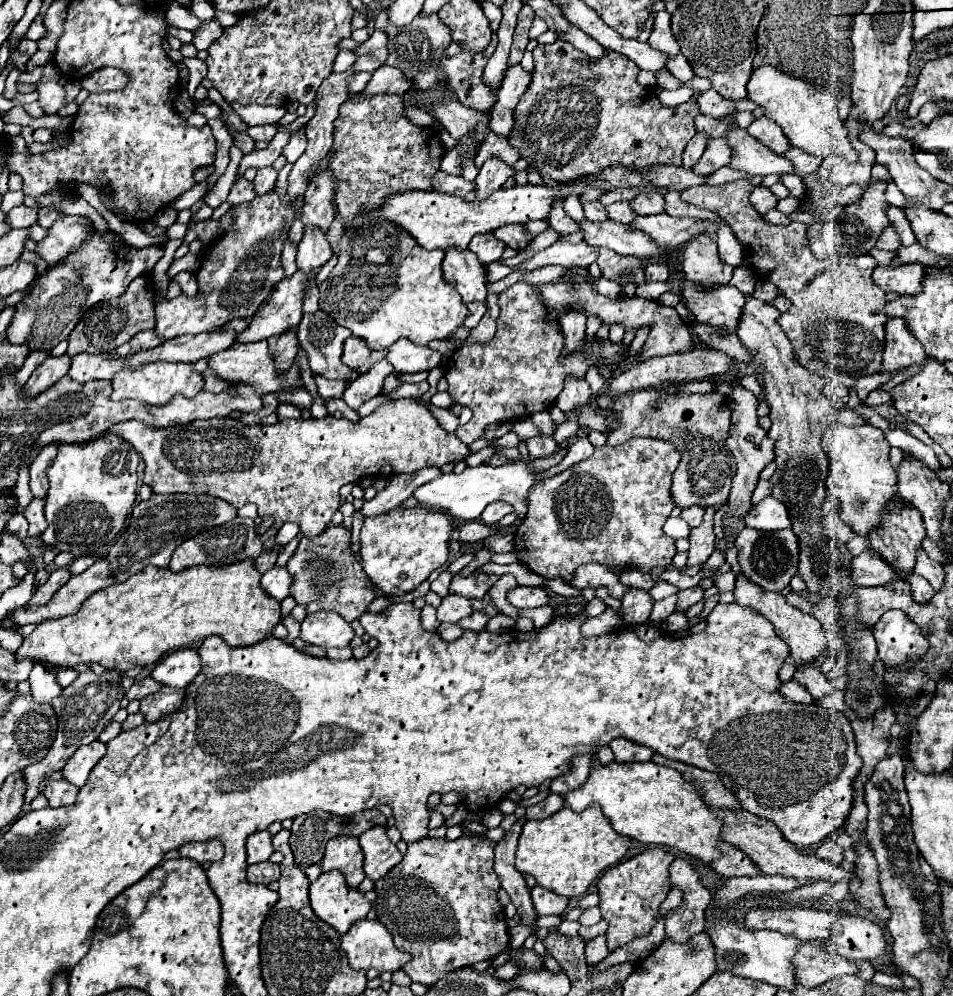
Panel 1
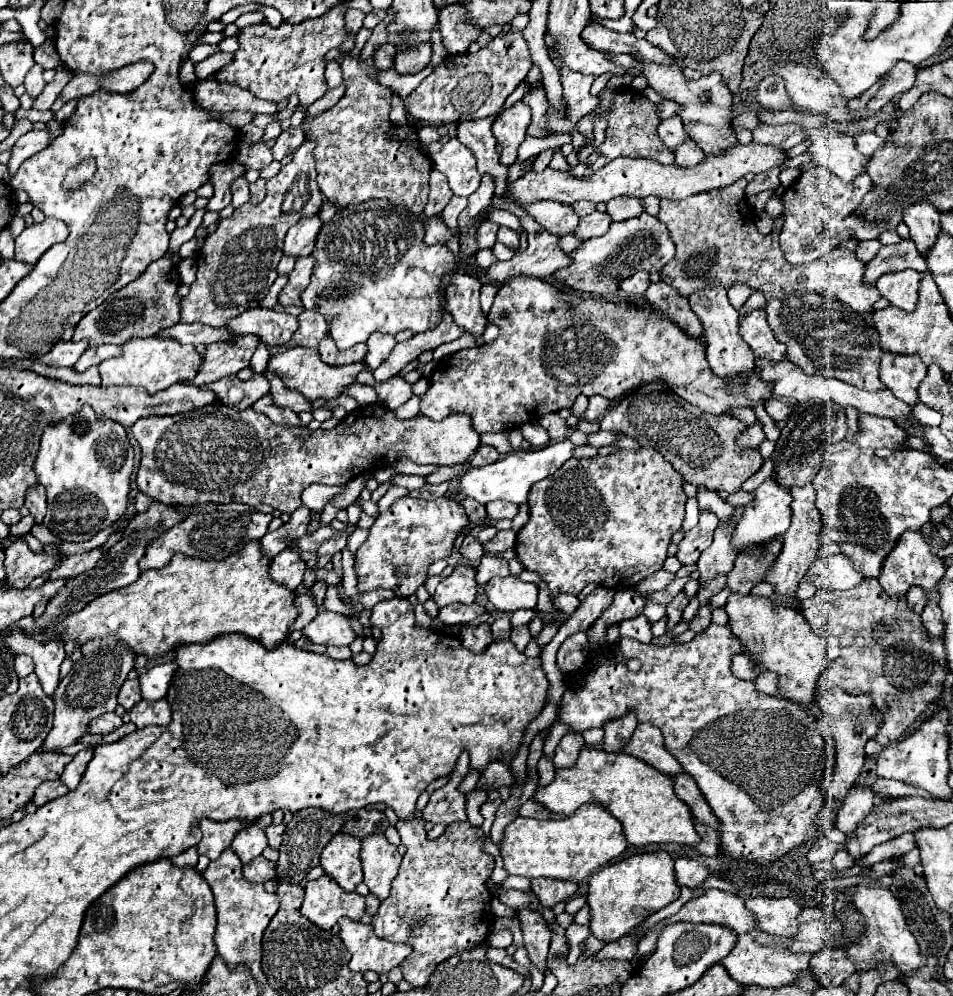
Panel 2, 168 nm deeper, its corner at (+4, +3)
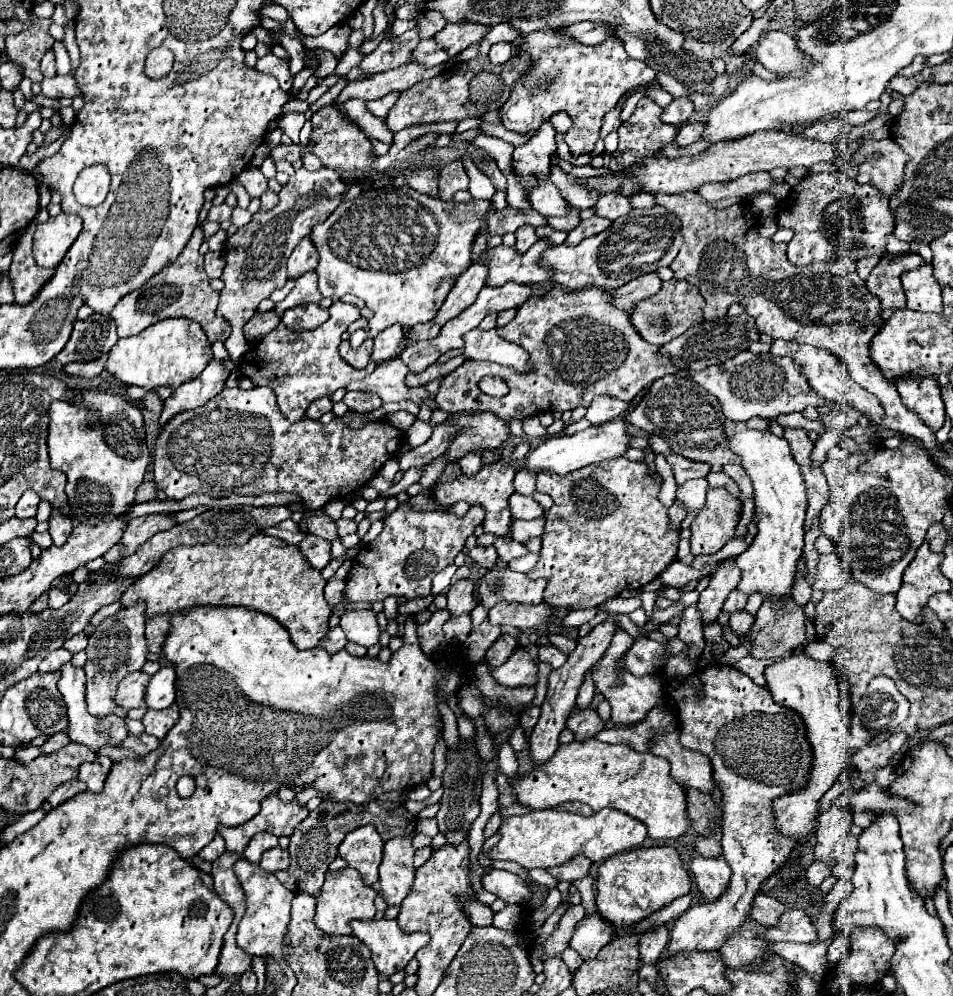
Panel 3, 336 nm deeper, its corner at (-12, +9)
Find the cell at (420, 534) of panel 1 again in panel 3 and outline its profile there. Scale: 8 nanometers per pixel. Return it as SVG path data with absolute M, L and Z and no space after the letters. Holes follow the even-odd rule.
M400 503L394 513L384 521L386 527L384 531L368 545L364 545L358 555L352 559L352 567L346 577L346 589L344 595L348 601L384 601L386 597L406 597L406 599L416 599L416 597L426 597L432 591L432 579L438 571L442 571L446 565L454 563L454 557L464 549L466 537L474 533L474 529L480 525L484 517L484 509L480 505L470 507L470 511L464 517L456 517L454 513L448 513L444 509L436 511L414 511L408 503Z

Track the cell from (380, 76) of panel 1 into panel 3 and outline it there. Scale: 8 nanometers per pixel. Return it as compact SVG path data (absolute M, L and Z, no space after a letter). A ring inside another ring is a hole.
M460 21L446 23L446 27L434 37L440 37L440 45L444 45L444 49L448 49L448 53L452 53L454 57L464 49L468 49L470 45L480 43L488 31L490 31L488 25L480 25L476 21Z

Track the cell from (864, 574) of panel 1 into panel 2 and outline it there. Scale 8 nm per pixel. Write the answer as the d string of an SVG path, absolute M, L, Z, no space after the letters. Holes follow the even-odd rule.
M844 553L836 555L836 557L826 557L826 559L818 559L812 567L810 573L814 575L812 585L822 587L822 589L852 589L858 583L862 583L864 575L860 571L856 571L852 559Z

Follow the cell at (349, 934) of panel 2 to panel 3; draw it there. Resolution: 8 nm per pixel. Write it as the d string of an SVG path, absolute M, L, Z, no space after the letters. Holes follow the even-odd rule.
M388 919L350 921L350 927L352 935L372 951L372 961L382 975L402 971L414 959L416 951L430 941L424 933L404 933L398 921Z

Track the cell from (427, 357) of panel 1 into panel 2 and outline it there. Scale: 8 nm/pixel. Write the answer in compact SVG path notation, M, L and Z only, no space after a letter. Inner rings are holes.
M376 333L376 335L370 335L368 339L368 355L366 355L366 365L376 369L390 353L392 349L396 347L396 339L394 335L384 335L384 333Z

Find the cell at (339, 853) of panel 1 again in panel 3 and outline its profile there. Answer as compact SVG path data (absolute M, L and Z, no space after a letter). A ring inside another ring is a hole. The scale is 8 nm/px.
M364 825L350 831L338 847L338 855L356 871L360 871L364 885L378 881L378 865L382 861L384 841L378 837L374 825Z

